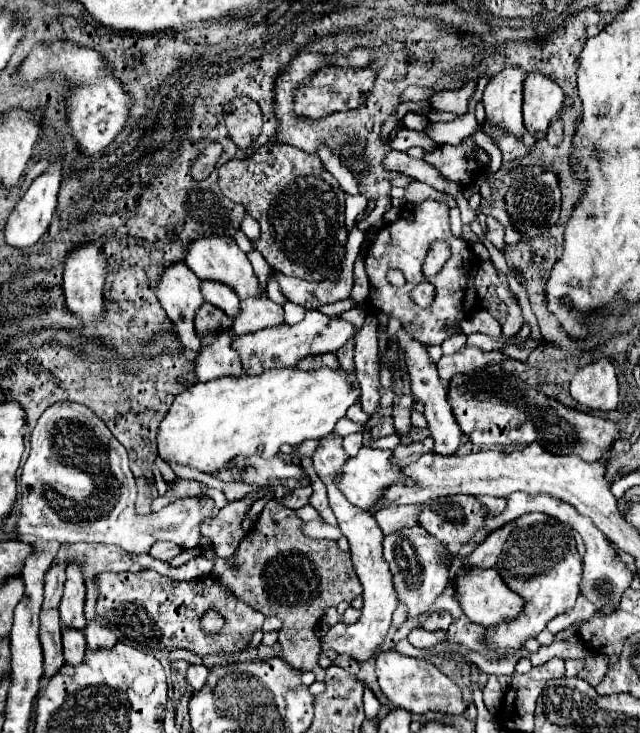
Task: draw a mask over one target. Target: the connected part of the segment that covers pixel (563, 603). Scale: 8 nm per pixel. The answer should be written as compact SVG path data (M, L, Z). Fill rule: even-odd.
M525 514L517 520L517 526L509 534L499 562L495 564L503 582L515 590L523 600L523 610L511 622L487 628L483 644L493 650L509 656L523 650L523 642L535 638L549 620L573 608L579 594L581 582L581 556L577 554L571 526L547 516L547 514Z

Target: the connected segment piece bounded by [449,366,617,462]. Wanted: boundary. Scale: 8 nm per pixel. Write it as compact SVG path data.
M499 366L493 374L473 372L457 374L449 382L449 402L461 430L479 446L509 446L539 442L553 454L581 456L587 462L595 462L607 456L613 440L617 438L617 426L599 416L567 408L561 402L545 396L543 392L527 386L515 376L503 374Z

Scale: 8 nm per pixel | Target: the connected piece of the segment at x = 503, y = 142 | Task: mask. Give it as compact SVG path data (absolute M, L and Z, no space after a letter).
M501 134L497 140L497 146L503 152L503 164L515 162L515 160L521 160L523 156L527 156L527 148L523 146L523 142L511 134Z

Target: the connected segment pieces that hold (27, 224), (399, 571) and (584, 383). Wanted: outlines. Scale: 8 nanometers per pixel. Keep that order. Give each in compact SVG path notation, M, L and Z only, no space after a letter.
M61 162L49 166L37 180L33 180L33 184L25 192L25 196L13 208L13 212L11 212L9 220L7 220L7 226L5 226L5 242L11 248L27 250L47 234L47 228L51 224L51 218L53 218L55 206L57 206L59 184L61 184Z
M419 526L401 530L401 532L407 532L407 534L389 534L389 536L385 536L383 558L391 566L393 586L395 586L397 598L399 598L399 602L403 602L407 606L407 618L413 620L413 618L419 618L425 612L429 612L429 606L435 602L435 598L439 594L443 594L445 586L449 584L449 572L437 560L437 556L443 550L447 550L447 546L437 542L435 538L431 538L427 534L427 530L421 530Z
M601 358L581 368L571 380L571 396L591 410L615 410L619 384L613 364L607 358Z

